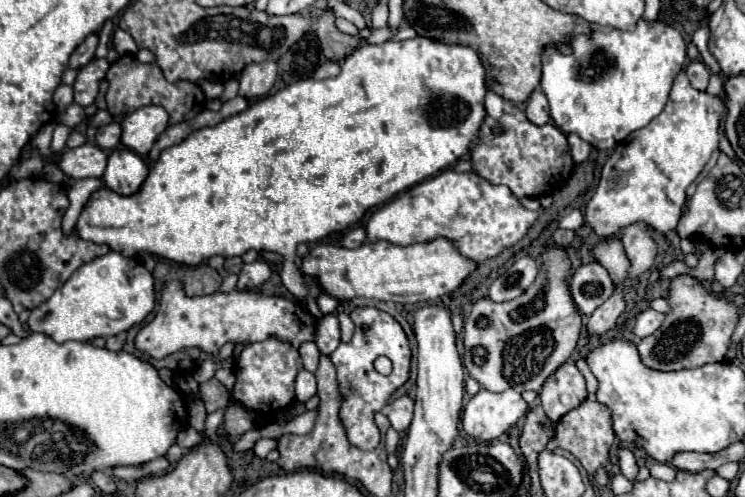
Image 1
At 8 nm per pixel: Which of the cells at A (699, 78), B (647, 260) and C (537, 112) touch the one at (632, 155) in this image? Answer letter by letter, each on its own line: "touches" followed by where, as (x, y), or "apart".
A: touches (691, 84)
B: touches (633, 224)
C: apart

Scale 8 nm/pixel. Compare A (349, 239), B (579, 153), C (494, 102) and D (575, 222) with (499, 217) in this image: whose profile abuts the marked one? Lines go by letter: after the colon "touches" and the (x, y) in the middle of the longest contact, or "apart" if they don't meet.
A: touches (365, 233)
B: apart
C: touches (496, 184)
D: apart

